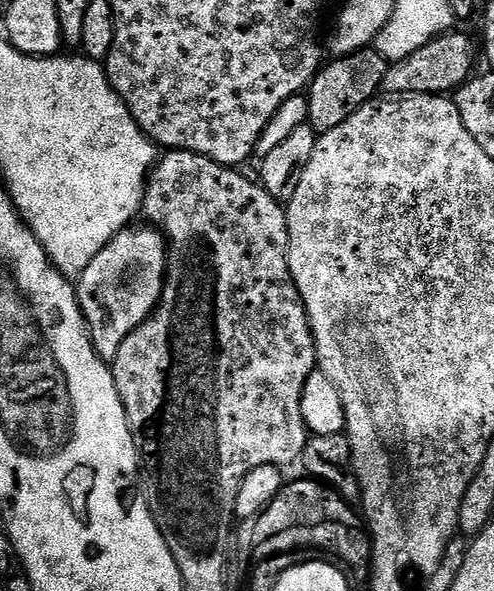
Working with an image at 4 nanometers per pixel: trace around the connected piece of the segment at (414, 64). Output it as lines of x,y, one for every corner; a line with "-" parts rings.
457,33
440,34
433,41
423,44
423,48
411,52
411,56
403,56
403,60
392,63
388,72
383,76
381,90
389,96
398,94
445,96
464,86
474,73
473,42
467,35

